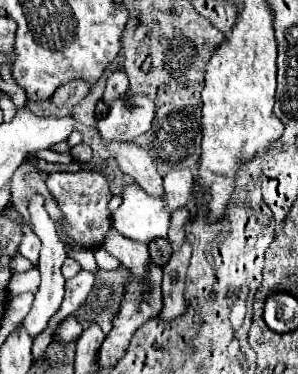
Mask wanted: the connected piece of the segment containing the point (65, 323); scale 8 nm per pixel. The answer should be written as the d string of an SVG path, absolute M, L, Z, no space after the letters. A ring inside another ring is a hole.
M68 316L66 320L62 320L60 324L58 324L58 330L56 330L56 334L54 334L54 340L56 342L62 342L62 344L66 344L66 342L72 342L72 340L78 340L78 336L82 334L82 324L74 318L74 316Z

